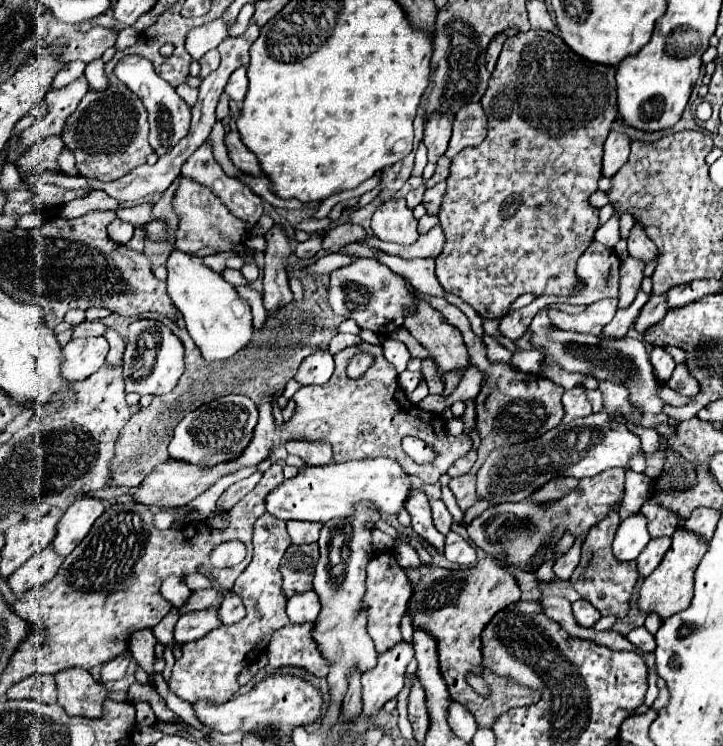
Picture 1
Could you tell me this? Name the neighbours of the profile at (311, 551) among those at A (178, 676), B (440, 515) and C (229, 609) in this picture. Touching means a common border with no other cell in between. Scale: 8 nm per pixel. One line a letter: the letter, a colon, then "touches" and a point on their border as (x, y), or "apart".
A: touches (280, 572)
B: apart
C: apart

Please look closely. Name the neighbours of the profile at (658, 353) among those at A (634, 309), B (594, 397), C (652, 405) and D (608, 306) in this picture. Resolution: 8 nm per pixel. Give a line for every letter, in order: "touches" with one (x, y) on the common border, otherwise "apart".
A: apart
B: apart
C: touches (654, 370)
D: apart

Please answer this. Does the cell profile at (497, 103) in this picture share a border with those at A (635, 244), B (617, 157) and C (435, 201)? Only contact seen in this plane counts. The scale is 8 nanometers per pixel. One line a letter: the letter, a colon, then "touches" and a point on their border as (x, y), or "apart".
A: apart
B: touches (603, 153)
C: touches (443, 196)

